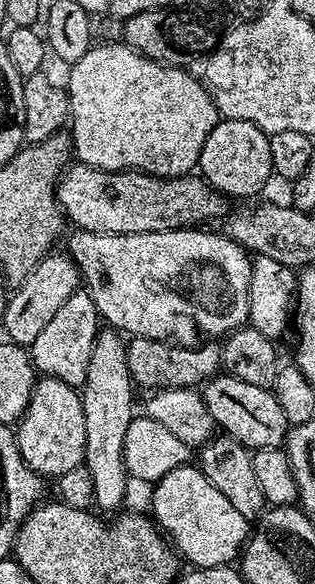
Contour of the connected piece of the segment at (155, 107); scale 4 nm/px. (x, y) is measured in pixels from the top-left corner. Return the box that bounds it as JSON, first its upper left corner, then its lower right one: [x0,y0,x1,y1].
[65,40,221,178]

